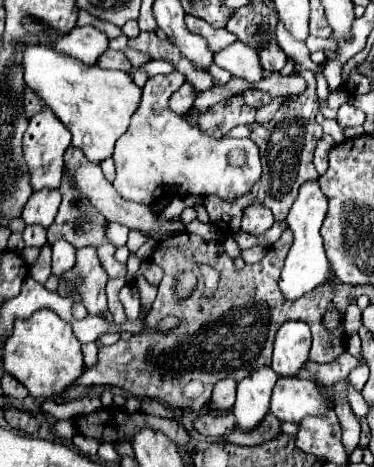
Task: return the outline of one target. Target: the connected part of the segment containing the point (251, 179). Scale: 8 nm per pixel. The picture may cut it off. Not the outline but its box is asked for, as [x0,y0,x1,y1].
[113,71,261,205]

